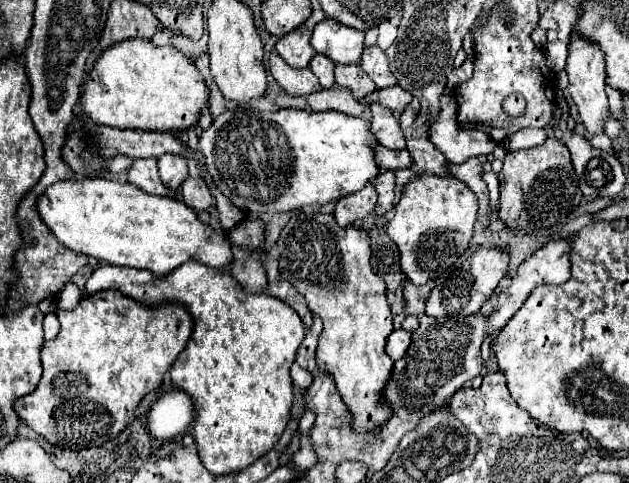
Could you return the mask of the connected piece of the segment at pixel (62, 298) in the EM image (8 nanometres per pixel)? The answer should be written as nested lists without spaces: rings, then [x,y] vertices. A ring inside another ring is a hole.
[[[69,283],[69,285],[65,285],[65,289],[61,289],[61,293],[57,293],[55,299],[61,309],[73,309],[77,305],[77,301],[81,299],[81,291],[77,289],[77,285]]]

